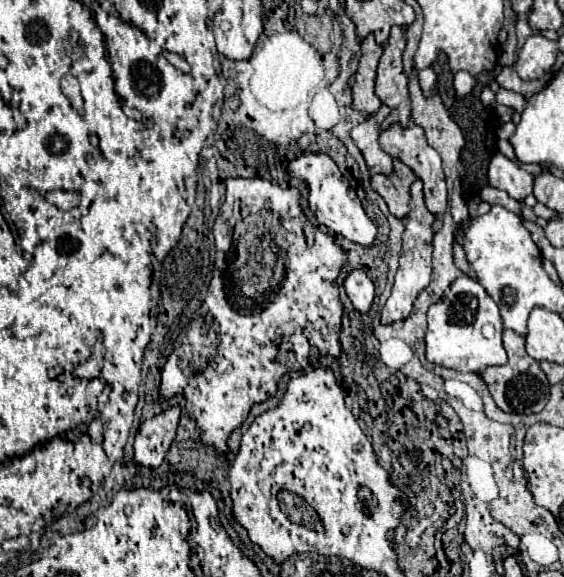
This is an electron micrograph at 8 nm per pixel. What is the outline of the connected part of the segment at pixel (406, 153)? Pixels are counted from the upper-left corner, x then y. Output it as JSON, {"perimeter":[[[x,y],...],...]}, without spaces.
{"perimeter":[[[394,124],[388,130],[380,132],[380,148],[386,154],[392,154],[392,158],[398,158],[400,162],[404,162],[424,182],[426,208],[438,218],[444,216],[444,210],[448,208],[448,198],[446,198],[446,182],[444,182],[444,172],[442,172],[442,160],[440,160],[440,154],[428,146],[424,130],[420,126],[402,128],[402,126]]]}

